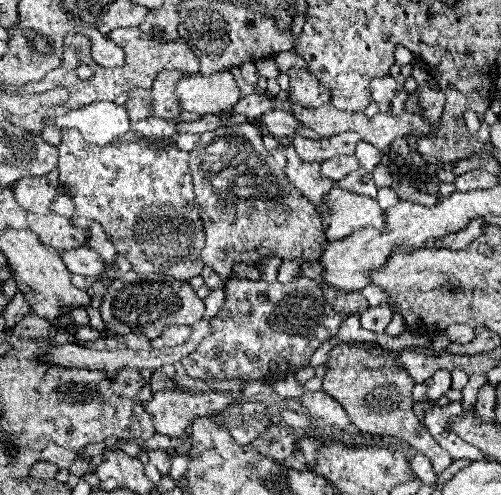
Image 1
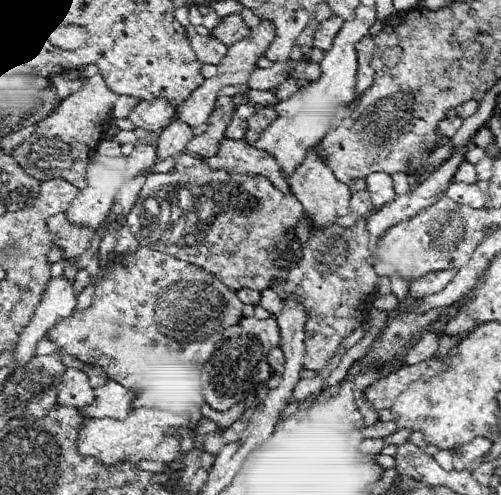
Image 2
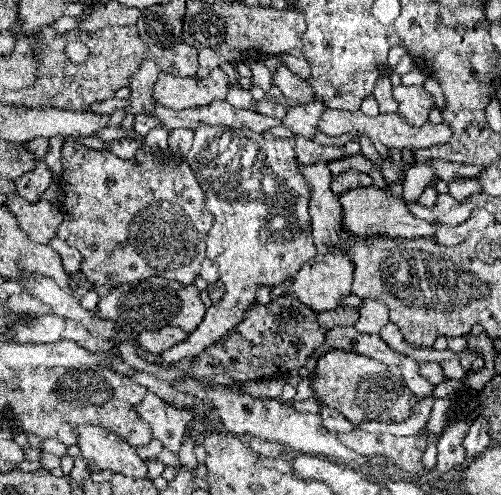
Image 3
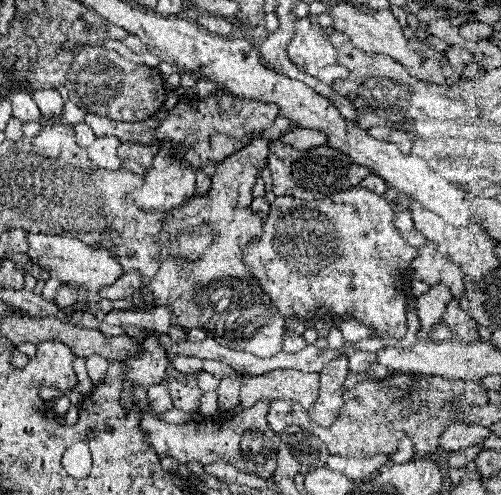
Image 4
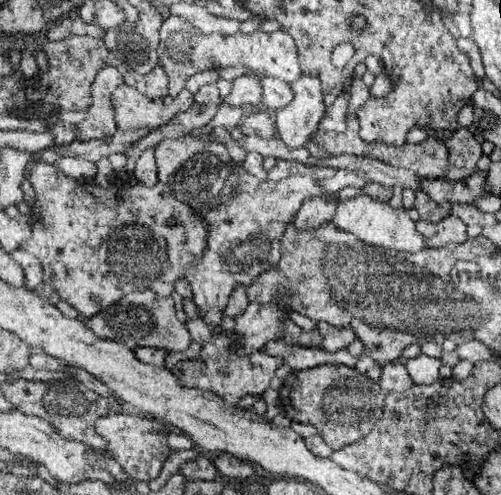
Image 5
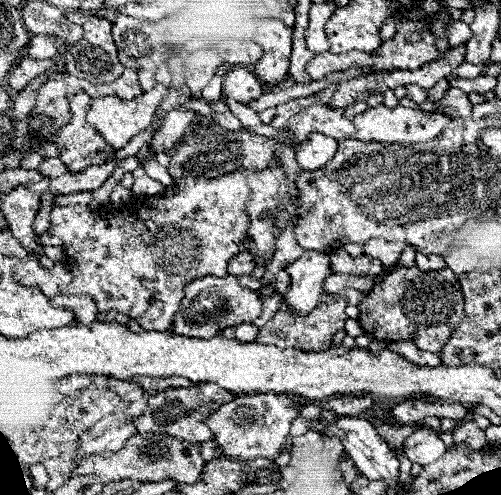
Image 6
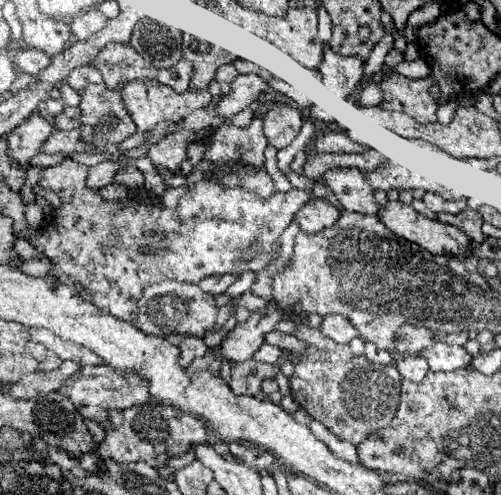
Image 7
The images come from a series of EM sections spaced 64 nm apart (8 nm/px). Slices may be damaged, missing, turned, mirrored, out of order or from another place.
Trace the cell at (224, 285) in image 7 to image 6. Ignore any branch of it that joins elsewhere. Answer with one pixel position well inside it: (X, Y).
(241, 264)

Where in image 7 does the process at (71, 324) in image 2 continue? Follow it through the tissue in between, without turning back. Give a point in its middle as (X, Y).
(115, 250)

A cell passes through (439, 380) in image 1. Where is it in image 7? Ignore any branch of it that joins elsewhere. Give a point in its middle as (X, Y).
(415, 368)

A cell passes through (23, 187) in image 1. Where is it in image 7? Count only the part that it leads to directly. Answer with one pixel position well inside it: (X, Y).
(24, 140)

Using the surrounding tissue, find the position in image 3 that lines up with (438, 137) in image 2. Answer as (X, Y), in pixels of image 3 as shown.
(450, 334)

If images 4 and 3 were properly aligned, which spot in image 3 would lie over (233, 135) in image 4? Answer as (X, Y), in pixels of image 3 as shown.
(239, 340)

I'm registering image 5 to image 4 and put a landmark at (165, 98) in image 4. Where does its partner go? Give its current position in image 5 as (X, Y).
(283, 391)

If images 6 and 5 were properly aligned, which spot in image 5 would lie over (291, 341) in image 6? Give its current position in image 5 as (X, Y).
(205, 382)

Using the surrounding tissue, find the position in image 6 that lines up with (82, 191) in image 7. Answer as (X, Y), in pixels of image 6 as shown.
(86, 228)

